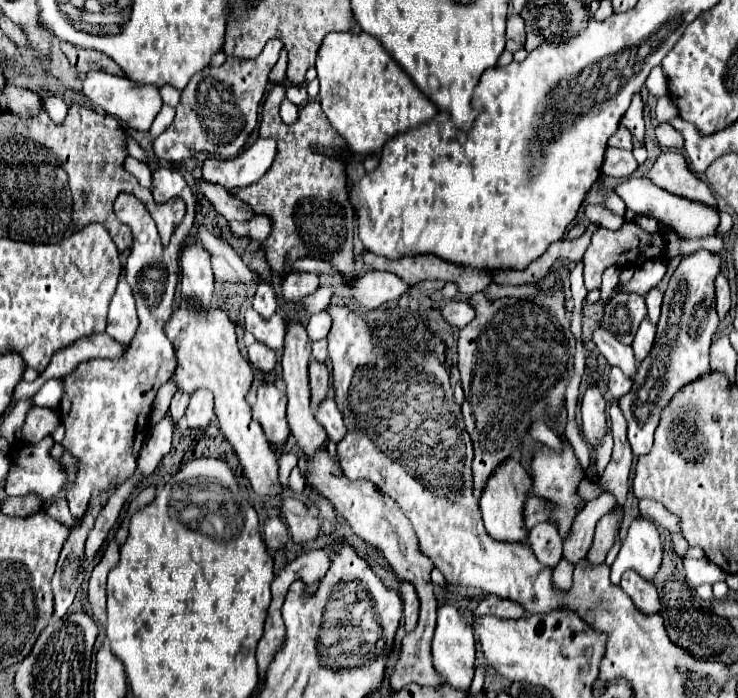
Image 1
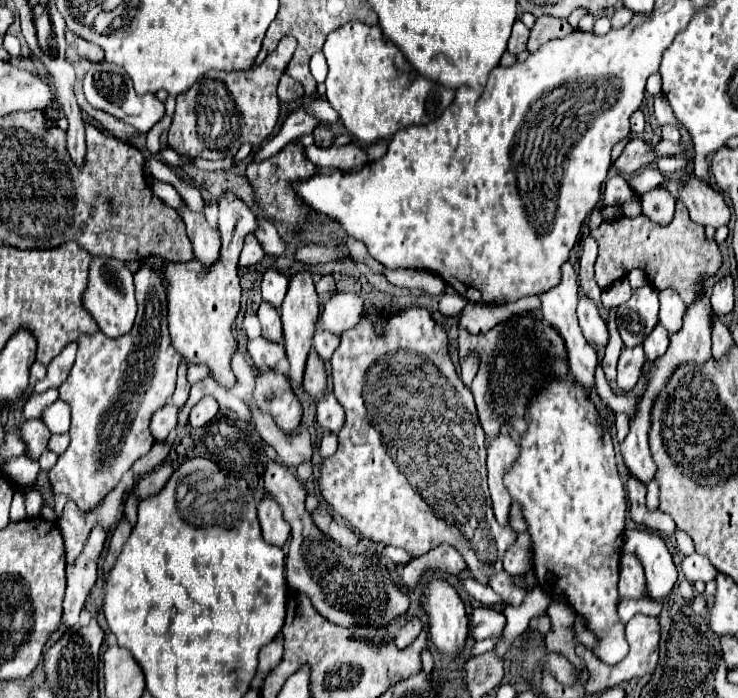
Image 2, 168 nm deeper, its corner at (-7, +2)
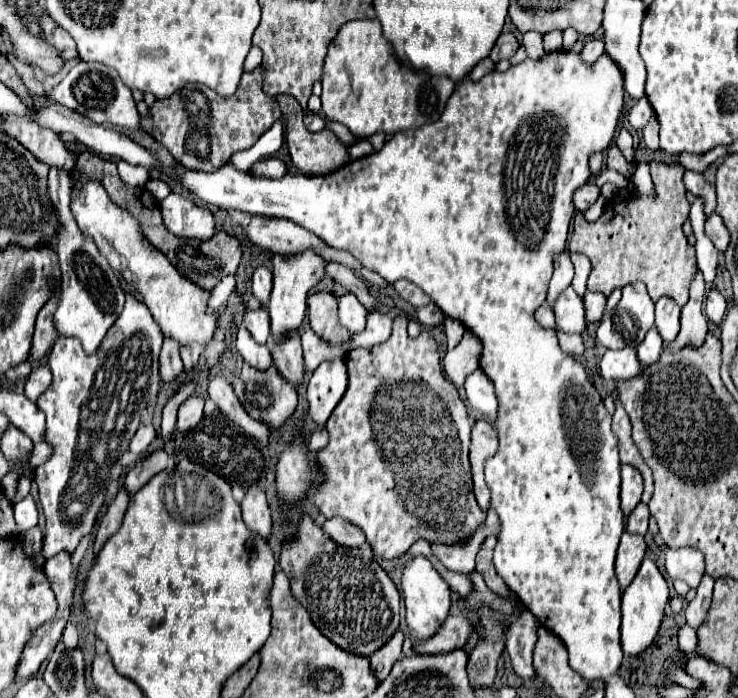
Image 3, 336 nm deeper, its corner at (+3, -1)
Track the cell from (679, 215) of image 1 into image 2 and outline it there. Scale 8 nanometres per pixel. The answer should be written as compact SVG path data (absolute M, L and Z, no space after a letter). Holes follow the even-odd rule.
M614 175L606 181L604 193L602 193L602 205L622 205L634 197L634 191L628 187L626 179L620 175Z

